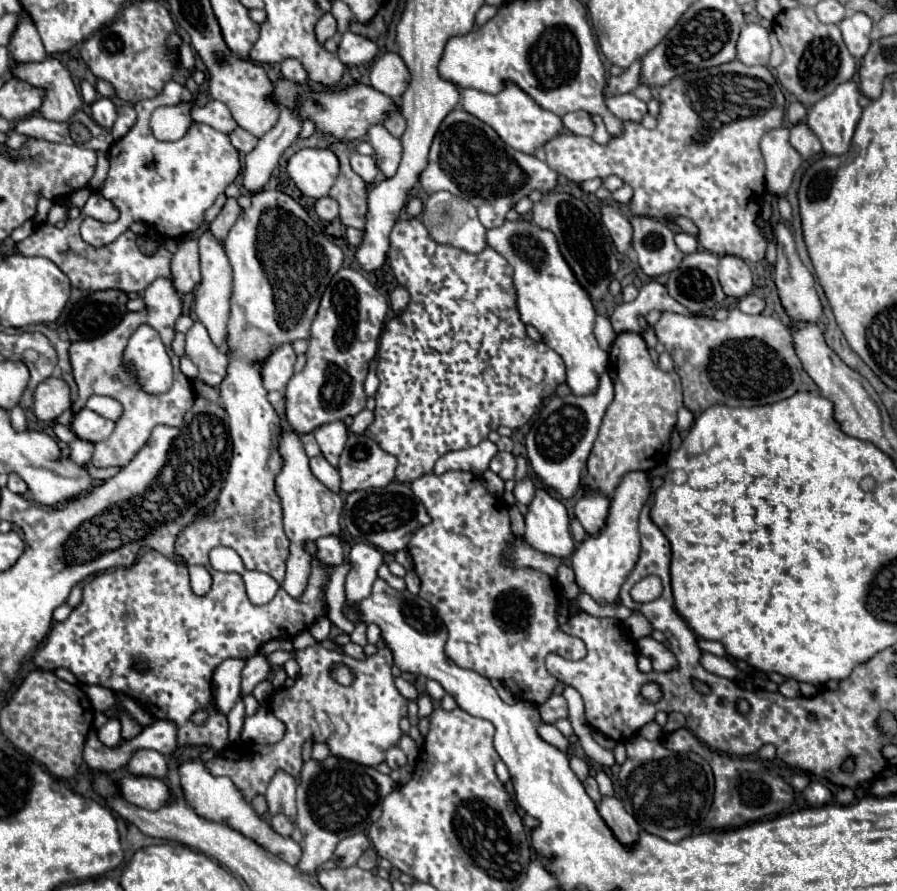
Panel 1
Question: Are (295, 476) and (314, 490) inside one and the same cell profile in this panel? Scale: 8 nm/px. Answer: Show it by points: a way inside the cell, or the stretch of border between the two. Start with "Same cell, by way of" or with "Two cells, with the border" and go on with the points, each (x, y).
Same cell, by way of (305, 482)

